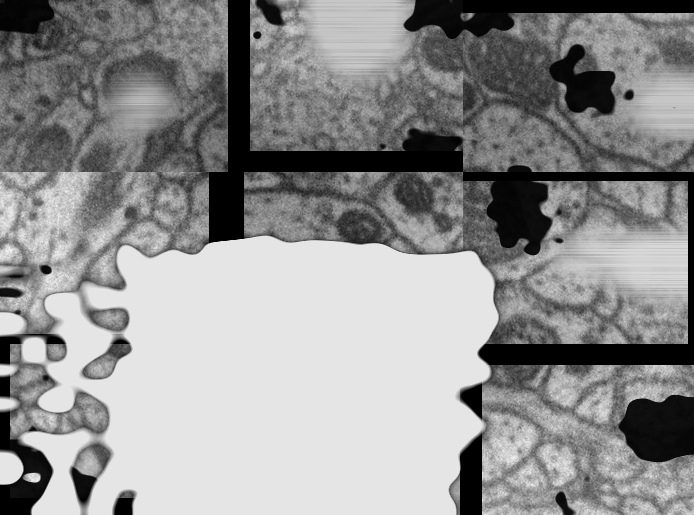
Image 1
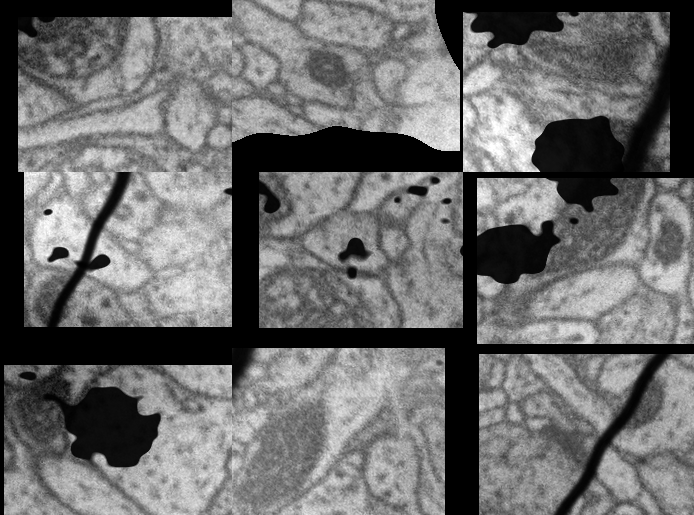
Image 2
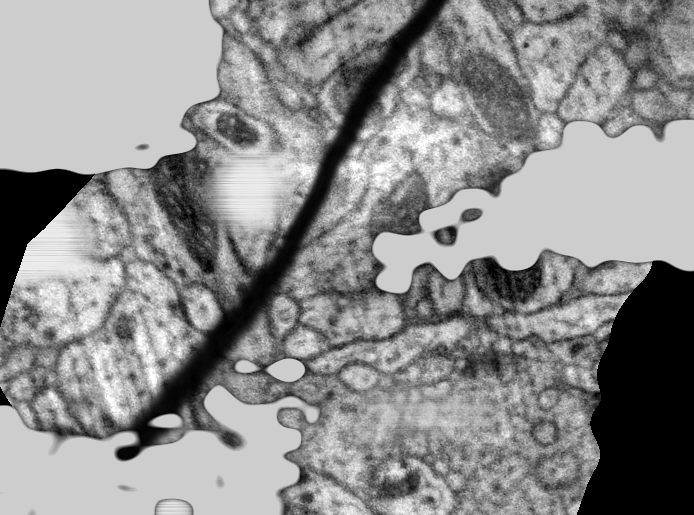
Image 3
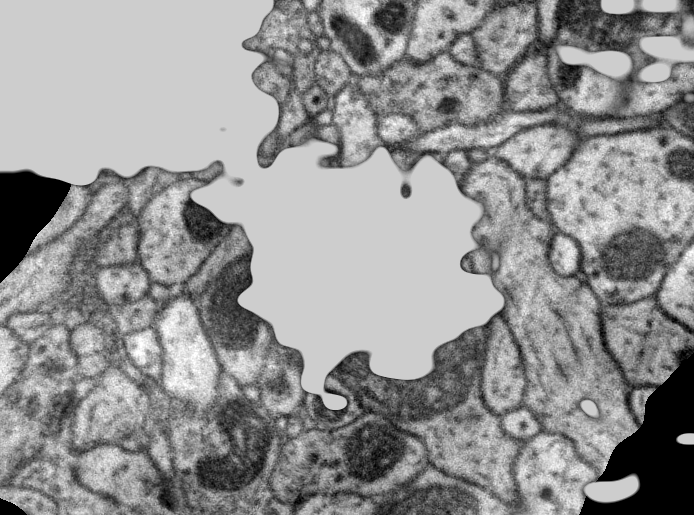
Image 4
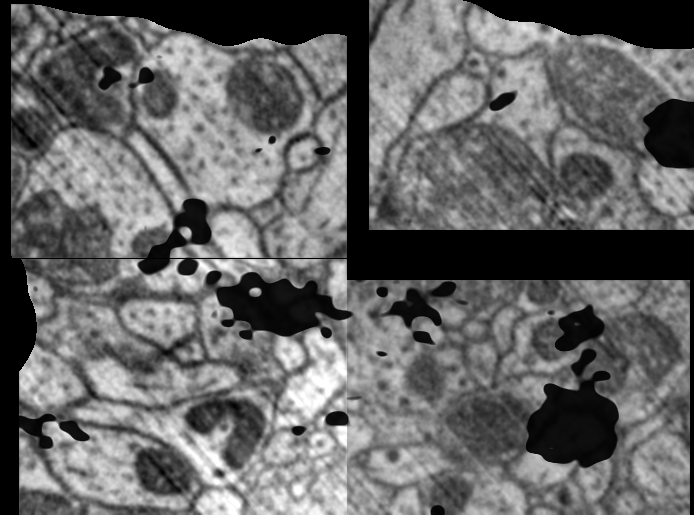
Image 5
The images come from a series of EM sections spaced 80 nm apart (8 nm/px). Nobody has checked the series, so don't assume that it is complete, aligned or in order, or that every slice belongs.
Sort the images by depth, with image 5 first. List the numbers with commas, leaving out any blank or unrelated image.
5, 4, 1, 3, 2

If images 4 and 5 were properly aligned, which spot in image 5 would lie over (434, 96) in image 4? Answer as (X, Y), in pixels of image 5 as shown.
(248, 346)

